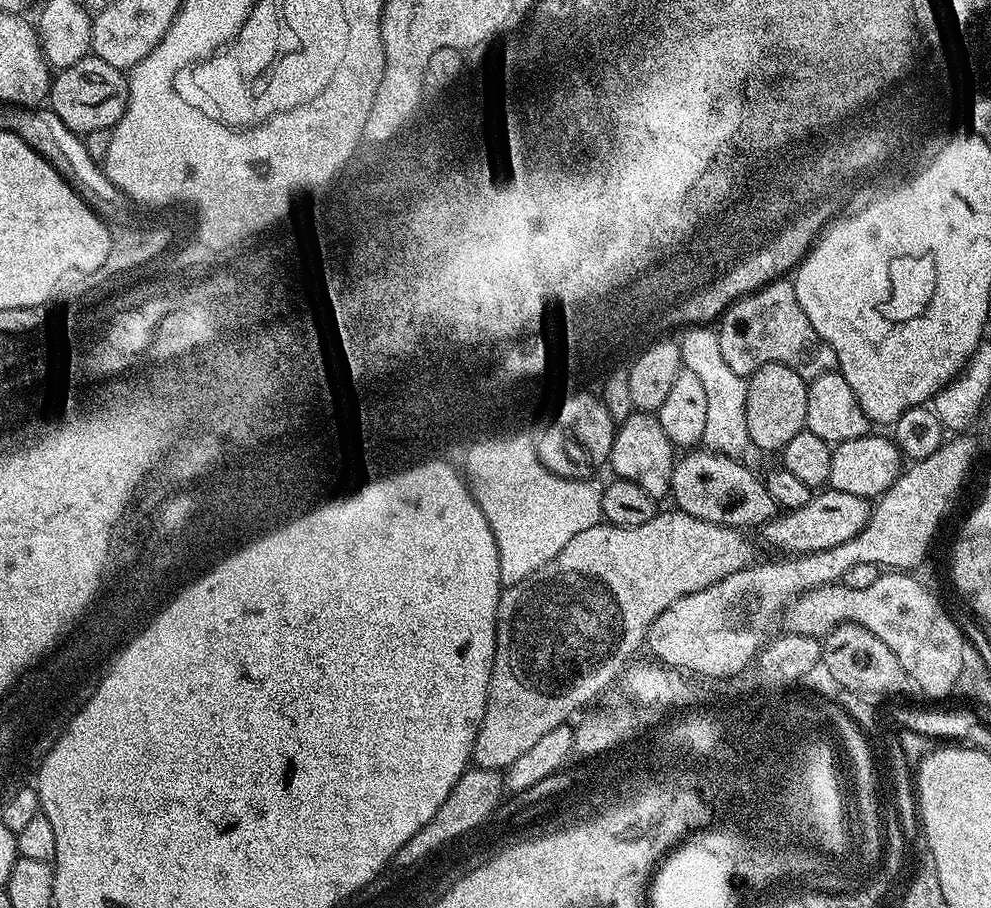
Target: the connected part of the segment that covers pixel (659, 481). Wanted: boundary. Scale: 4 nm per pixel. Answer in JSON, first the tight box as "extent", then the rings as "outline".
{"extent":[610,411,674,501],"outline":[[[633,411],[625,420],[619,421],[612,438],[610,461],[617,477],[642,486],[650,498],[663,501],[672,491],[672,465],[674,463],[674,446],[662,430],[659,415],[650,412]]]}

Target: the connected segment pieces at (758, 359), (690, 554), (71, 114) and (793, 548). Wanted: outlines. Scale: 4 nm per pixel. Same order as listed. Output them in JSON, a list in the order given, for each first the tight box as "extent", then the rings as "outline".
[{"extent":[718,278,838,382],"outline":[[[779,278],[775,287],[769,289],[764,295],[757,296],[755,299],[744,296],[736,300],[723,313],[718,324],[722,358],[726,358],[730,370],[734,370],[734,374],[747,378],[762,366],[781,364],[782,366],[790,366],[790,370],[794,370],[802,379],[811,382],[822,374],[837,371],[838,365],[834,350],[818,334],[818,330],[814,330],[814,326],[810,326],[810,318],[806,318],[806,310],[802,310],[802,306],[798,302],[795,283],[788,281],[787,284],[786,281],[787,279]]]},{"extent":[472,510,753,770],"outline":[[[679,510],[671,511],[661,511],[654,518],[650,518],[650,522],[633,528],[617,528],[616,525],[607,522],[584,528],[578,534],[574,534],[574,538],[570,538],[570,542],[566,542],[566,546],[562,546],[562,550],[550,563],[544,565],[539,578],[529,579],[523,584],[513,584],[507,590],[501,591],[498,628],[502,633],[503,644],[496,658],[498,670],[493,671],[492,681],[488,687],[488,705],[484,711],[484,721],[480,723],[476,741],[472,744],[472,760],[475,767],[507,770],[516,759],[521,758],[522,754],[530,750],[536,742],[541,741],[550,730],[569,723],[572,720],[571,716],[583,704],[590,703],[599,692],[604,692],[611,686],[612,679],[620,671],[623,673],[629,667],[628,659],[639,648],[642,648],[648,635],[648,627],[652,625],[654,618],[658,618],[658,614],[662,614],[662,610],[666,610],[666,606],[670,606],[675,600],[686,594],[702,590],[706,586],[726,578],[732,572],[747,568],[753,563],[752,544],[744,537],[747,535],[743,531],[728,528],[725,524],[706,522],[702,518],[694,518]]]},{"extent":[50,55,128,134],"outline":[[[87,55],[72,68],[55,73],[50,85],[50,109],[72,132],[87,134],[94,130],[111,130],[122,118],[128,105],[128,76],[121,69]]]},{"extent":[763,490,870,554],"outline":[[[820,490],[806,506],[793,512],[785,511],[775,520],[763,525],[764,540],[772,548],[781,548],[784,554],[809,554],[830,550],[850,542],[863,530],[870,515],[870,504],[858,494]]]}]

